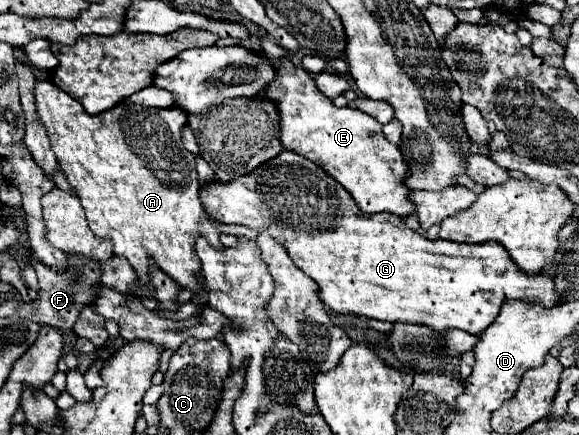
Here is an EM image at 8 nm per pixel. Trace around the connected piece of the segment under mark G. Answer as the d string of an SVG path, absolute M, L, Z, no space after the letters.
M282 151L278 157L274 157L272 161L268 161L266 165L258 167L254 173L250 175L242 175L230 183L208 183L202 187L200 191L200 197L202 197L202 203L204 203L204 211L214 217L216 221L220 223L236 223L236 225L246 225L254 231L270 231L270 235L282 243L288 251L288 255L292 257L292 261L308 275L312 277L318 287L320 287L320 299L326 307L330 307L332 311L336 313L352 313L352 315L362 315L362 317L368 317L368 319L378 319L378 321L390 321L390 323L416 323L416 325L426 325L430 327L432 331L436 333L444 333L448 329L462 329L470 335L482 335L486 331L486 327L498 317L500 313L500 307L510 301L510 299L522 299L522 301L530 301L530 303L540 303L540 305L560 305L562 303L562 293L556 291L554 287L554 279L550 273L546 271L540 271L540 273L526 273L522 271L514 261L512 257L508 255L508 251L498 243L498 241L486 241L486 243L478 243L478 245L468 245L468 243L454 243L454 241L444 241L444 239L438 239L438 241L430 241L426 237L422 237L420 233L412 231L406 227L404 219L398 217L398 215L392 215L392 213L374 213L374 215L366 215L362 213L354 199L350 197L350 193L338 183L334 181L328 173L324 173L324 169L320 165L316 165L314 161L294 153L294 151Z

